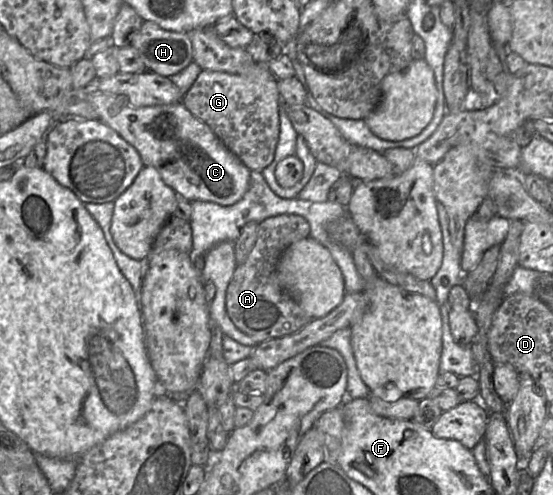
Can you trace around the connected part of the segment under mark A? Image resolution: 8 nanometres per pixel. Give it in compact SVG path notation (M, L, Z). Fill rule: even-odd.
M283 214L266 218L258 224L256 241L247 259L234 270L226 290L226 311L234 325L257 343L291 335L311 321L295 299L282 288L277 278L277 265L284 251L290 245L309 237L309 233L308 222L299 215Z

